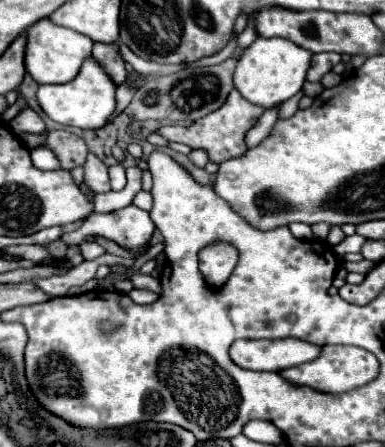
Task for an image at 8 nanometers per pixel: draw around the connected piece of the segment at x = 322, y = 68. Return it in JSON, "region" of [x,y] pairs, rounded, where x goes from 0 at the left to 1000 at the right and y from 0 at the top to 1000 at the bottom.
{"region":[[[870,116],[813,121],[808,148],[797,161],[797,179],[805,183],[834,183],[839,170],[860,159],[860,152],[875,139],[886,139],[886,121],[870,121]]]}

